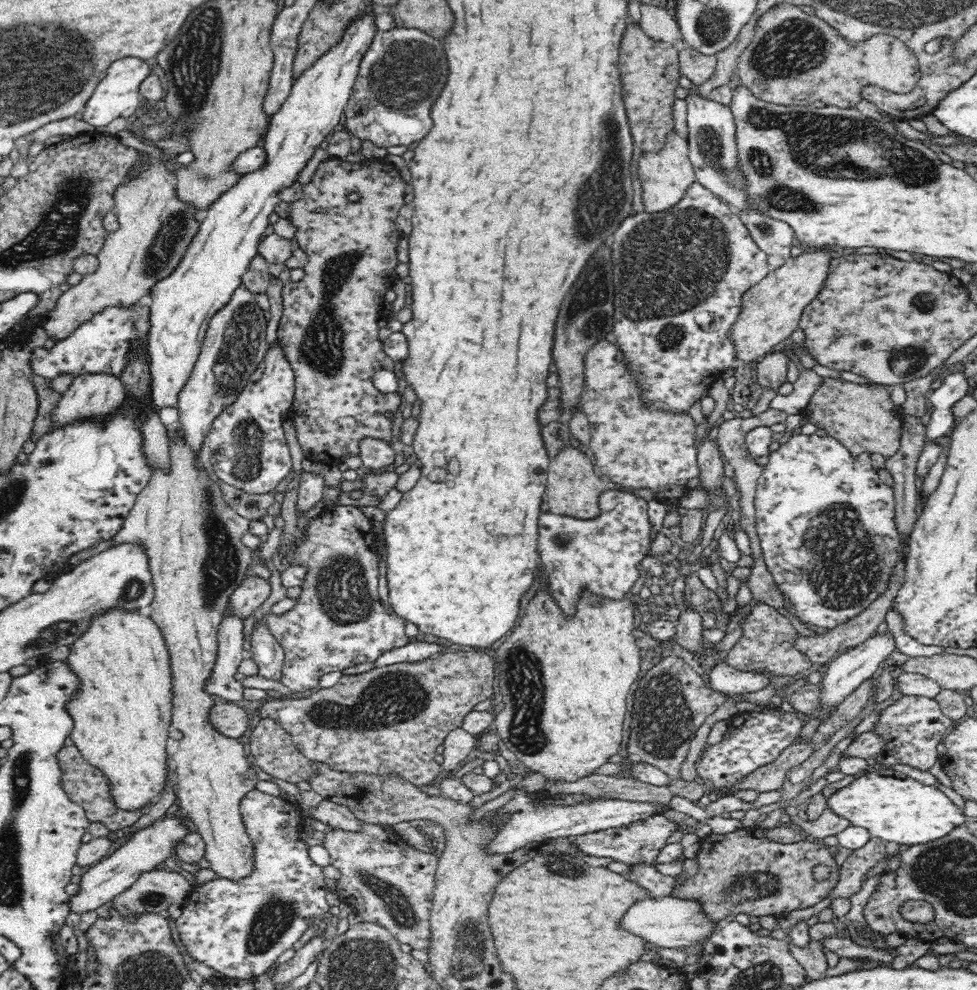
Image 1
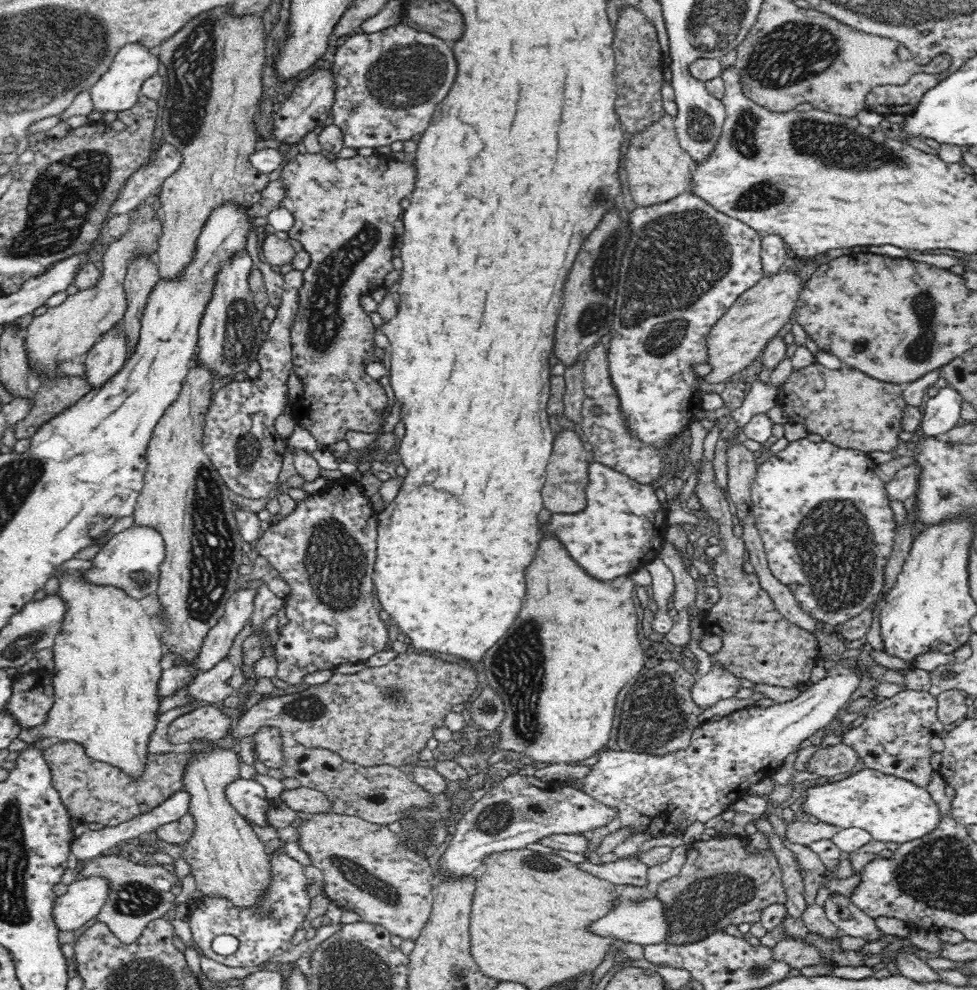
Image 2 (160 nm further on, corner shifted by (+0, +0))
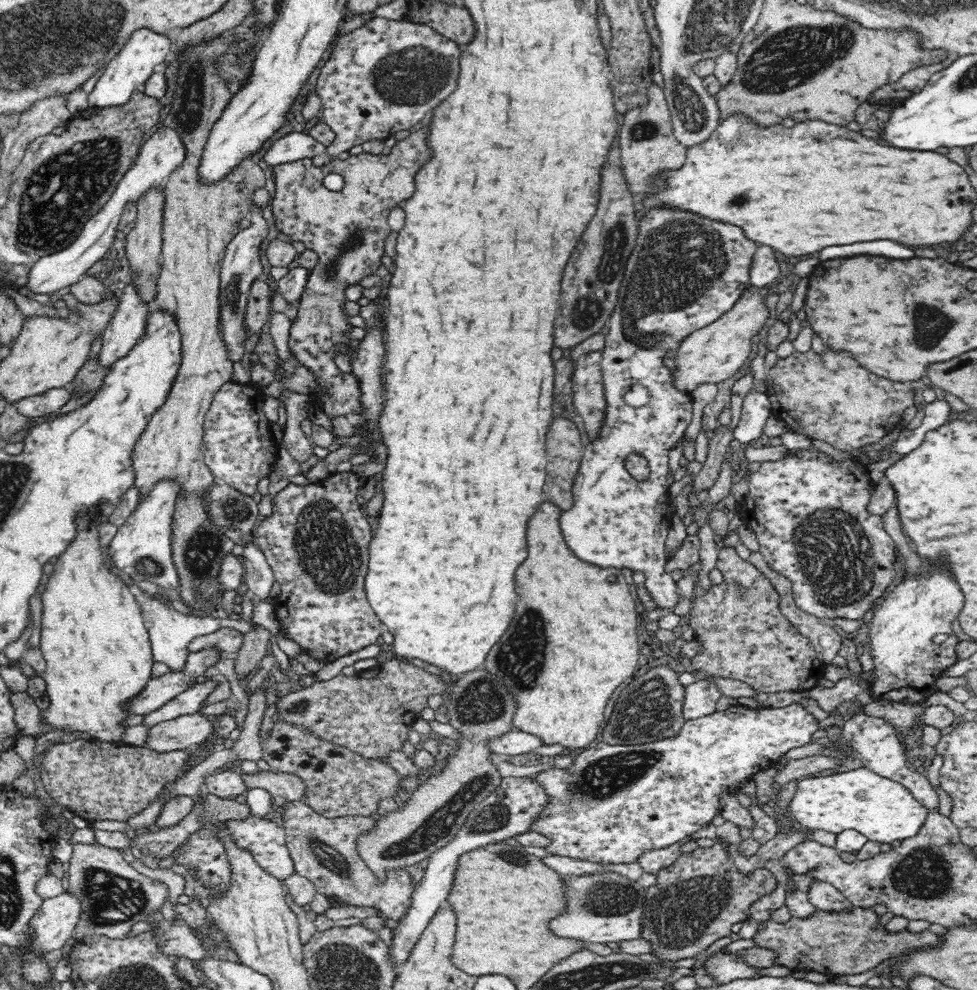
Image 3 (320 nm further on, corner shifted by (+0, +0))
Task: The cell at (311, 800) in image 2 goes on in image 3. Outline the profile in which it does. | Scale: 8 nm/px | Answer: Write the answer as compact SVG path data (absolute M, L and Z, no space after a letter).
M241 770L238 774L244 779L244 784L250 790L268 791L274 802L282 806L289 801L304 802L304 781L298 776L280 770L257 770L245 773Z

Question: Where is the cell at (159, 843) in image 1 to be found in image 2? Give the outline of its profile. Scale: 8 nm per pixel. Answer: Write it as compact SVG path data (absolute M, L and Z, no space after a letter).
M102 877L75 880L66 886L66 892L60 896L56 896L52 906L52 917L54 917L58 933L78 930L90 918L94 918L100 912L104 900L107 899L108 891L108 881Z

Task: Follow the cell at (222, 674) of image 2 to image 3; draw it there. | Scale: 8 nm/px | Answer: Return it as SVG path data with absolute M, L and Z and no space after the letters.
M208 679L204 684L195 684L190 687L190 690L178 694L161 708L142 716L140 724L143 724L146 729L150 729L156 726L156 724L160 724L160 722L198 713L201 703L208 698L216 687L216 682Z

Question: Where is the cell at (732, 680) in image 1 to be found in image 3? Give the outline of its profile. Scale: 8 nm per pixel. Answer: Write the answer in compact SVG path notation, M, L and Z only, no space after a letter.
M696 680L685 688L685 698L682 706L684 720L694 720L716 712L716 703L723 696L716 684L707 680Z

